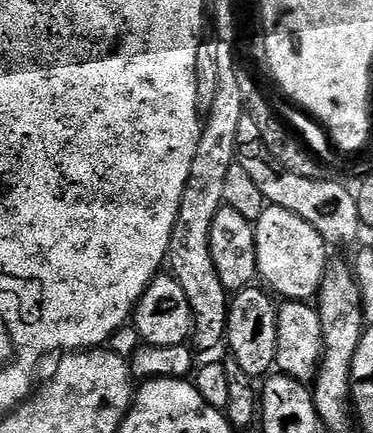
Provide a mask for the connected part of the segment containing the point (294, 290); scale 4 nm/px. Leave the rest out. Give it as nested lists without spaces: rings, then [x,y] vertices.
[[[265,206],[261,216],[254,222],[256,232],[256,271],[277,296],[288,301],[308,301],[319,292],[328,267],[329,244],[302,217],[290,209]]]

